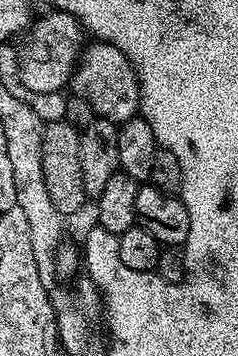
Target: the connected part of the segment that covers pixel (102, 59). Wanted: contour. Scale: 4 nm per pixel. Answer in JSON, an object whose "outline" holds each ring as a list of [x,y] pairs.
{"outline":[[[90,42],[85,45],[82,59],[70,75],[68,88],[73,95],[84,98],[84,102],[92,106],[95,117],[120,126],[125,120],[139,115],[142,99],[138,75],[134,73],[132,62],[128,62],[126,55],[111,44]]]}

